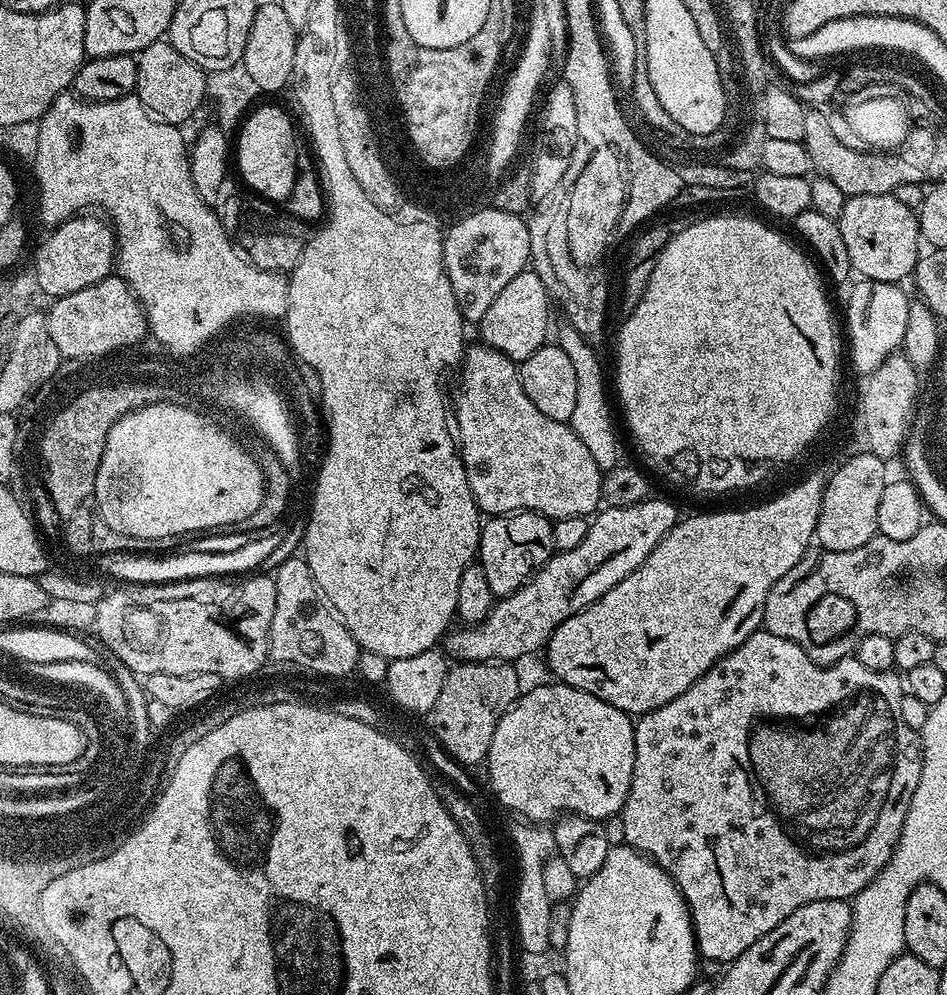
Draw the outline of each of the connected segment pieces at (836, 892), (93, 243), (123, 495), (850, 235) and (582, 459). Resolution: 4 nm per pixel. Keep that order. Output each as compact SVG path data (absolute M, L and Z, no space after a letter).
M761 630L750 634L750 638L746 638L746 642L742 642L742 646L735 648L719 664L715 664L705 676L698 678L698 682L694 682L694 686L690 686L690 690L678 694L678 698L666 702L666 706L662 706L658 710L643 713L635 721L634 774L630 782L630 794L619 813L618 823L624 829L624 844L638 852L643 852L649 860L653 860L679 886L680 893L684 895L684 900L688 903L688 910L692 914L692 929L696 935L696 951L703 959L705 956L708 960L717 960L720 966L731 964L733 960L738 958L738 954L742 954L742 950L750 950L750 946L754 946L754 942L758 942L758 938L762 938L762 934L770 934L770 930L774 930L774 926L778 926L778 922L782 922L787 916L794 914L794 910L798 910L798 906L819 900L851 901L886 866L886 862L891 858L892 851L896 849L896 843L902 834L906 810L914 798L914 790L918 786L918 778L922 774L922 762L924 761L921 733L915 728L906 726L906 722L902 722L902 698L905 694L905 685L895 671L870 670L868 667L862 666L862 662L858 662L855 658L839 660L833 664L816 664L806 654L806 650L802 650L802 646L798 646L786 638L778 638L778 634L770 634L766 630Z
M77 214L64 223L55 225L49 232L52 233L41 242L40 249L36 252L34 268L35 278L42 286L45 297L55 298L74 294L74 290L86 290L86 286L94 286L98 281L113 275L116 262L116 233L107 219L96 214Z
M182 405L148 406L148 412L126 414L114 422L110 434L106 438L106 446L102 450L102 462L98 462L96 475L96 490L94 493L94 506L102 514L106 526L118 530L118 534L130 534L134 538L158 538L161 542L167 541L167 536L184 536L187 532L204 532L207 528L224 530L228 524L236 524L248 518L263 502L264 474L259 459L253 457L230 433L219 428L203 411L195 408L186 408Z
M862 194L847 197L838 223L853 273L865 280L900 284L911 277L922 255L920 222L915 211L898 202L893 194Z
M476 342L473 348L471 345L465 351L460 374L456 404L454 400L454 428L458 433L458 451L464 461L466 478L481 513L493 517L509 512L536 512L553 522L575 516L591 517L602 504L602 473L598 462L594 462L590 450L582 446L582 438L574 434L571 426L546 418L546 414L526 398L517 361L483 342Z

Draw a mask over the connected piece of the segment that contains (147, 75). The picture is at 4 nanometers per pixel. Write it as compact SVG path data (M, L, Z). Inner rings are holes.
M161 38L154 41L150 46L146 46L136 56L138 66L138 82L134 95L148 107L149 112L158 120L164 120L167 124L184 126L184 123L195 114L200 108L200 103L205 103L207 90L207 75L203 68L200 68L186 54L182 54L167 39Z

